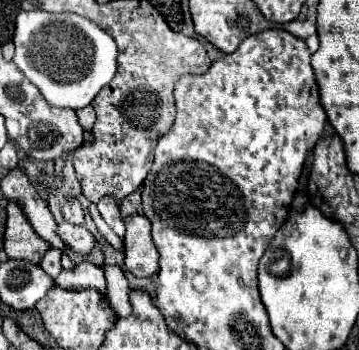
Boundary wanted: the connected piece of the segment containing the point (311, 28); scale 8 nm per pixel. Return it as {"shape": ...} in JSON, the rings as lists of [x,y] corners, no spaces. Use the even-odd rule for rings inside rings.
{"shape":[[[292,21],[290,23],[290,33],[300,37],[300,39],[306,39],[308,35],[316,33],[316,25],[310,23],[310,21]]]}

